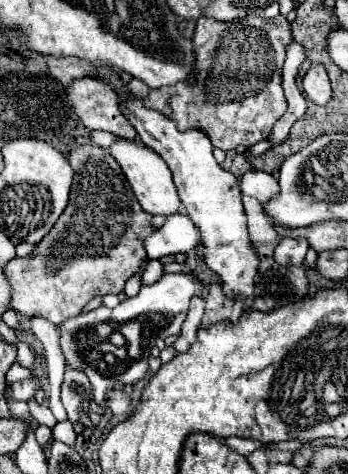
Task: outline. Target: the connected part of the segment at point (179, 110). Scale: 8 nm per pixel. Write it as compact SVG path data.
M286 16L276 18L242 18L242 20L228 20L218 22L212 18L198 18L196 30L192 36L194 44L194 70L186 82L176 82L172 86L162 86L158 90L148 88L144 82L132 80L128 90L144 100L146 108L158 110L178 122L180 130L198 128L208 134L212 146L228 152L236 146L252 146L260 140L266 140L272 132L274 122L286 112L288 102L282 88L282 66L286 58L288 46L294 42L290 22Z

